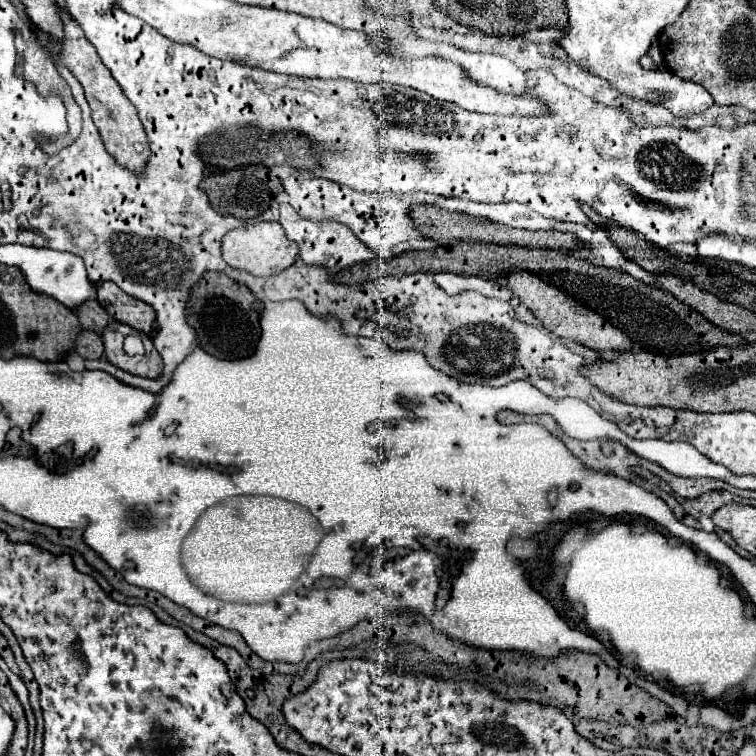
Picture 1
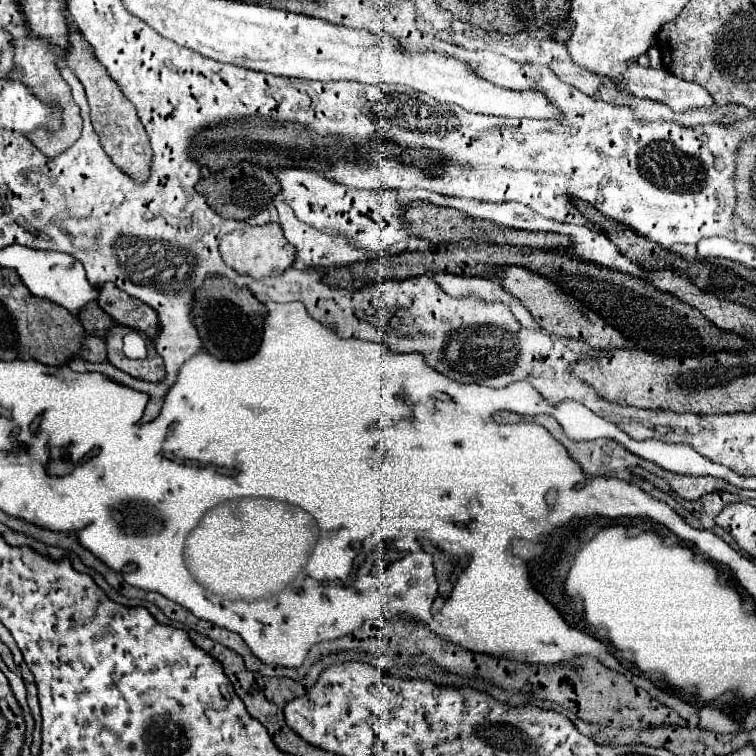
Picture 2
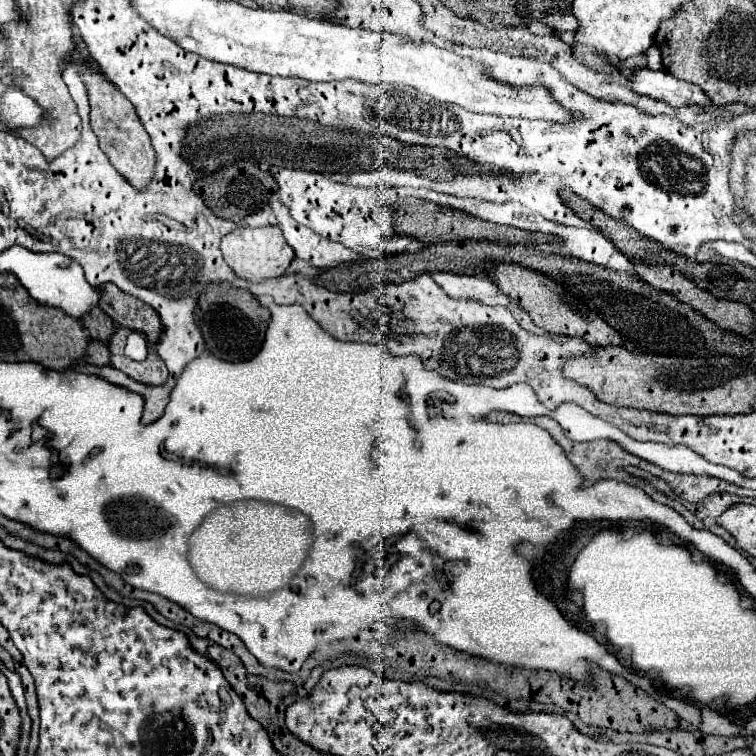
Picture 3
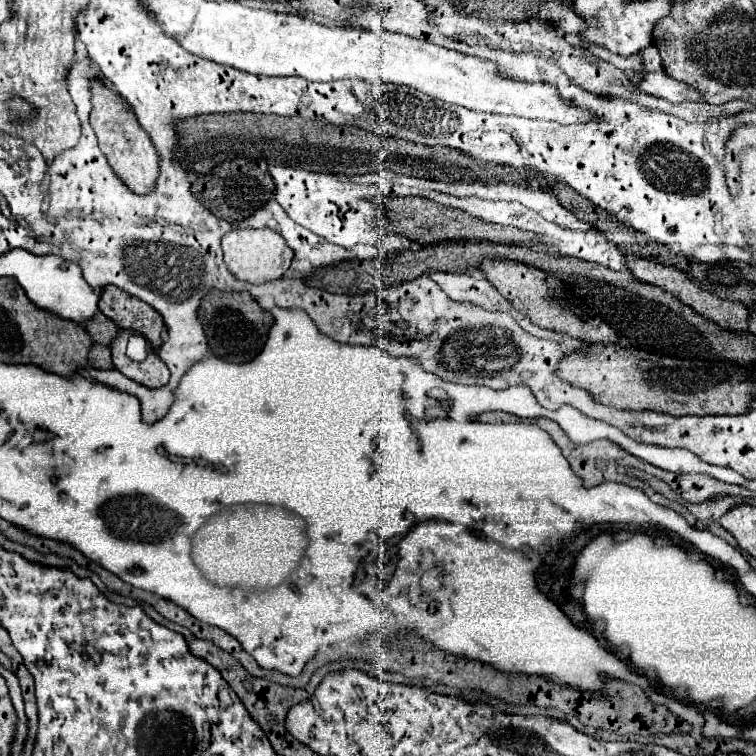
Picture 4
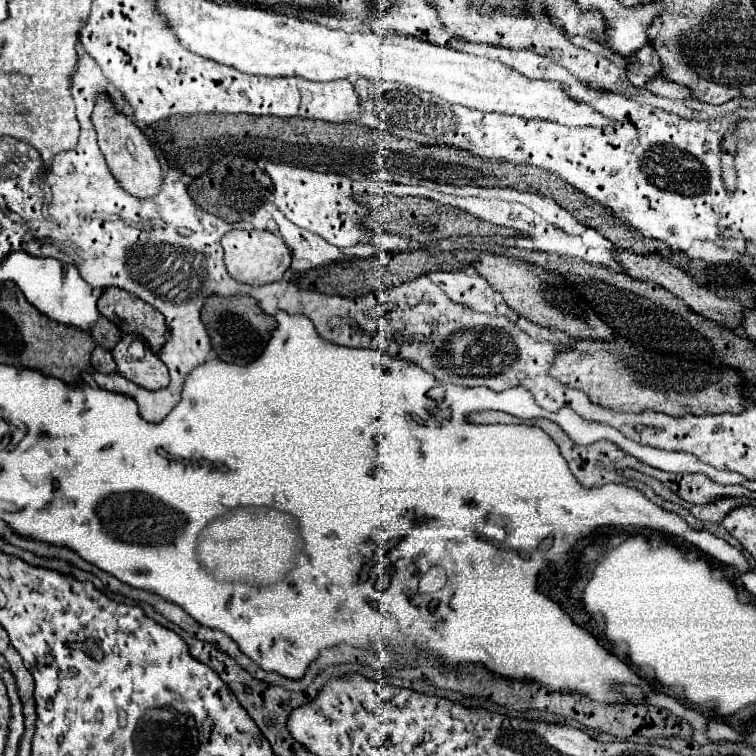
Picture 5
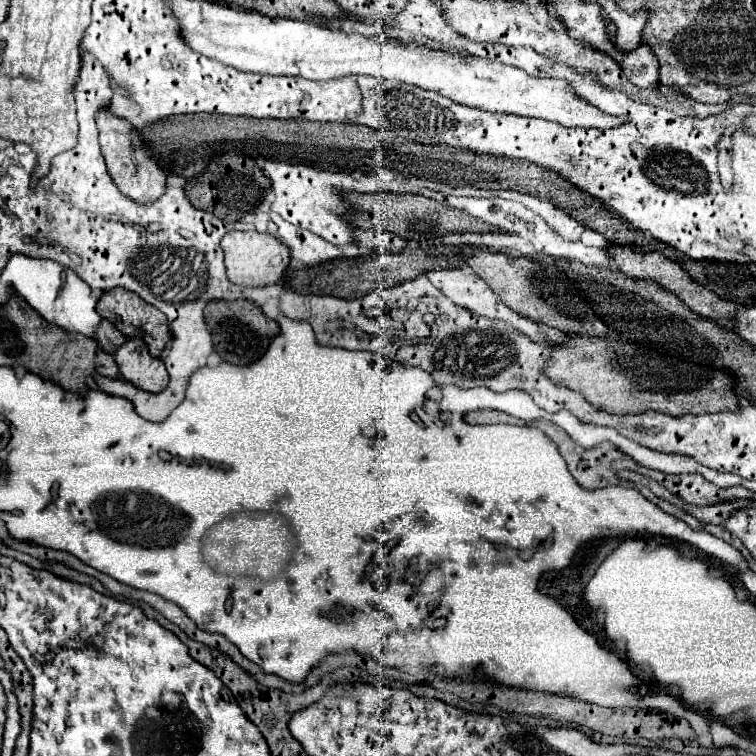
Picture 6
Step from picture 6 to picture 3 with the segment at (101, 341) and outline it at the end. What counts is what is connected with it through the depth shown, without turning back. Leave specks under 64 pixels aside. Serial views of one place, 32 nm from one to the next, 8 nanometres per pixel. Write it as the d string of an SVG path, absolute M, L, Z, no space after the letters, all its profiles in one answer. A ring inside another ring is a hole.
M98 306L90 308L90 312L86 316L82 316L82 324L88 330L90 338L96 338L96 340L102 340L102 342L108 342L108 338L116 330L110 316L106 316Z

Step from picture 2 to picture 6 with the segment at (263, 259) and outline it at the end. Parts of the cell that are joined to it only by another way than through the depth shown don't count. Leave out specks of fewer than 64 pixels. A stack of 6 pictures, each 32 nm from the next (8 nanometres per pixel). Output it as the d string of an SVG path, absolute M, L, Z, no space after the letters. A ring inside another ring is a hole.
M230 230L220 246L224 248L224 262L226 262L226 270L228 270L228 276L234 284L242 284L242 286L252 286L252 288L258 288L258 286L268 286L268 284L276 284L282 280L288 264L290 264L290 250L288 246L272 236L272 234L266 234L266 232L256 232L256 230L250 230L250 232L238 232L238 230Z

